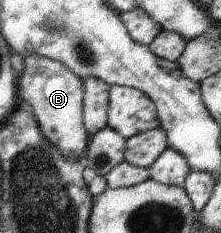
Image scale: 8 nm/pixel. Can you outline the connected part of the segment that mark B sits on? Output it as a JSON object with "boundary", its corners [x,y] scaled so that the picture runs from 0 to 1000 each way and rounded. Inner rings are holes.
{"boundary":[[[158,232],[109,245],[104,300],[104,313],[81,326],[81,412],[86,425],[122,438],[149,464],[140,485],[158,506],[158,524],[176,532],[176,558],[204,584],[204,601],[231,609],[240,627],[258,627],[276,644],[276,661],[294,670],[376,674],[380,652],[394,644],[394,601],[407,592],[376,524],[380,343],[357,326],[339,326],[294,275]]]}

